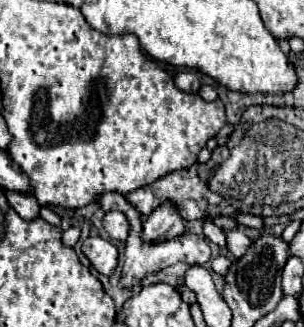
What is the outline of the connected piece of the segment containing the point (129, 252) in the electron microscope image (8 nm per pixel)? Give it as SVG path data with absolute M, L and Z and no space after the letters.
M113 192L99 194L95 198L95 202L99 204L99 208L103 212L107 212L107 210L121 210L121 212L125 212L127 218L129 218L129 224L131 224L127 246L125 246L125 262L123 262L123 270L121 270L121 278L119 278L119 284L123 288L135 288L135 286L141 284L141 280L147 274L153 274L153 272L157 272L157 270L161 270L165 266L171 266L175 262L181 262L181 260L187 262L187 264L199 264L199 266L209 262L209 244L207 244L205 238L195 236L195 234L183 234L183 236L177 236L173 240L165 240L161 244L143 244L141 238L139 238L141 224L143 224L141 216L139 216L139 212L129 202L125 202L123 194L113 194Z

